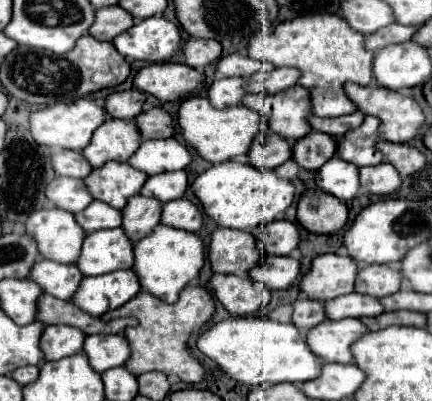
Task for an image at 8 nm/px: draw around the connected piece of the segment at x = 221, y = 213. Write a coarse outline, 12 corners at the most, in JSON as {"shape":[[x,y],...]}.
{"shape":[[230,160],[190,188],[218,226],[282,218],[294,186]]}

